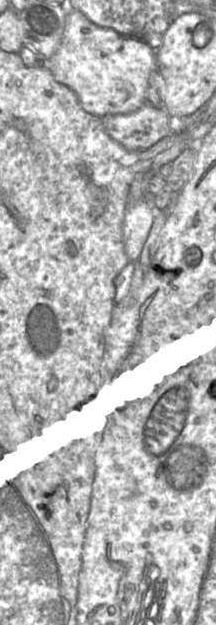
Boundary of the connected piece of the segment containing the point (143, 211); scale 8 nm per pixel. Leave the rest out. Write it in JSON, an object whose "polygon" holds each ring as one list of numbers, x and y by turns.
{"polygon":[[148,194,143,201,129,199,123,223,123,243,130,262,139,259,149,236,154,221,153,197]]}

